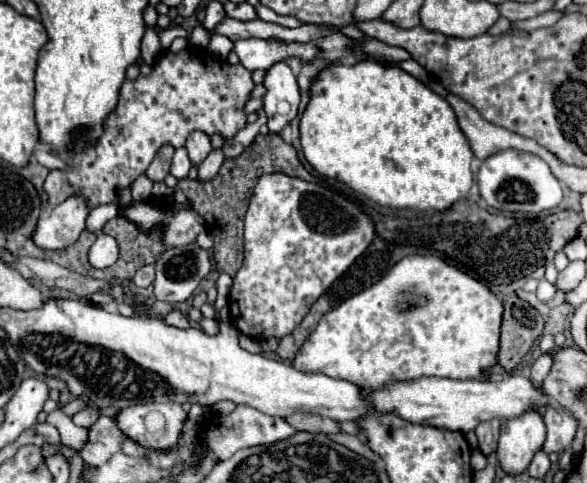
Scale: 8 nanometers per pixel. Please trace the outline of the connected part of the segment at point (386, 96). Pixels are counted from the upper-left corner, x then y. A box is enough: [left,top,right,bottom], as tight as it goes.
[299,58,473,210]

